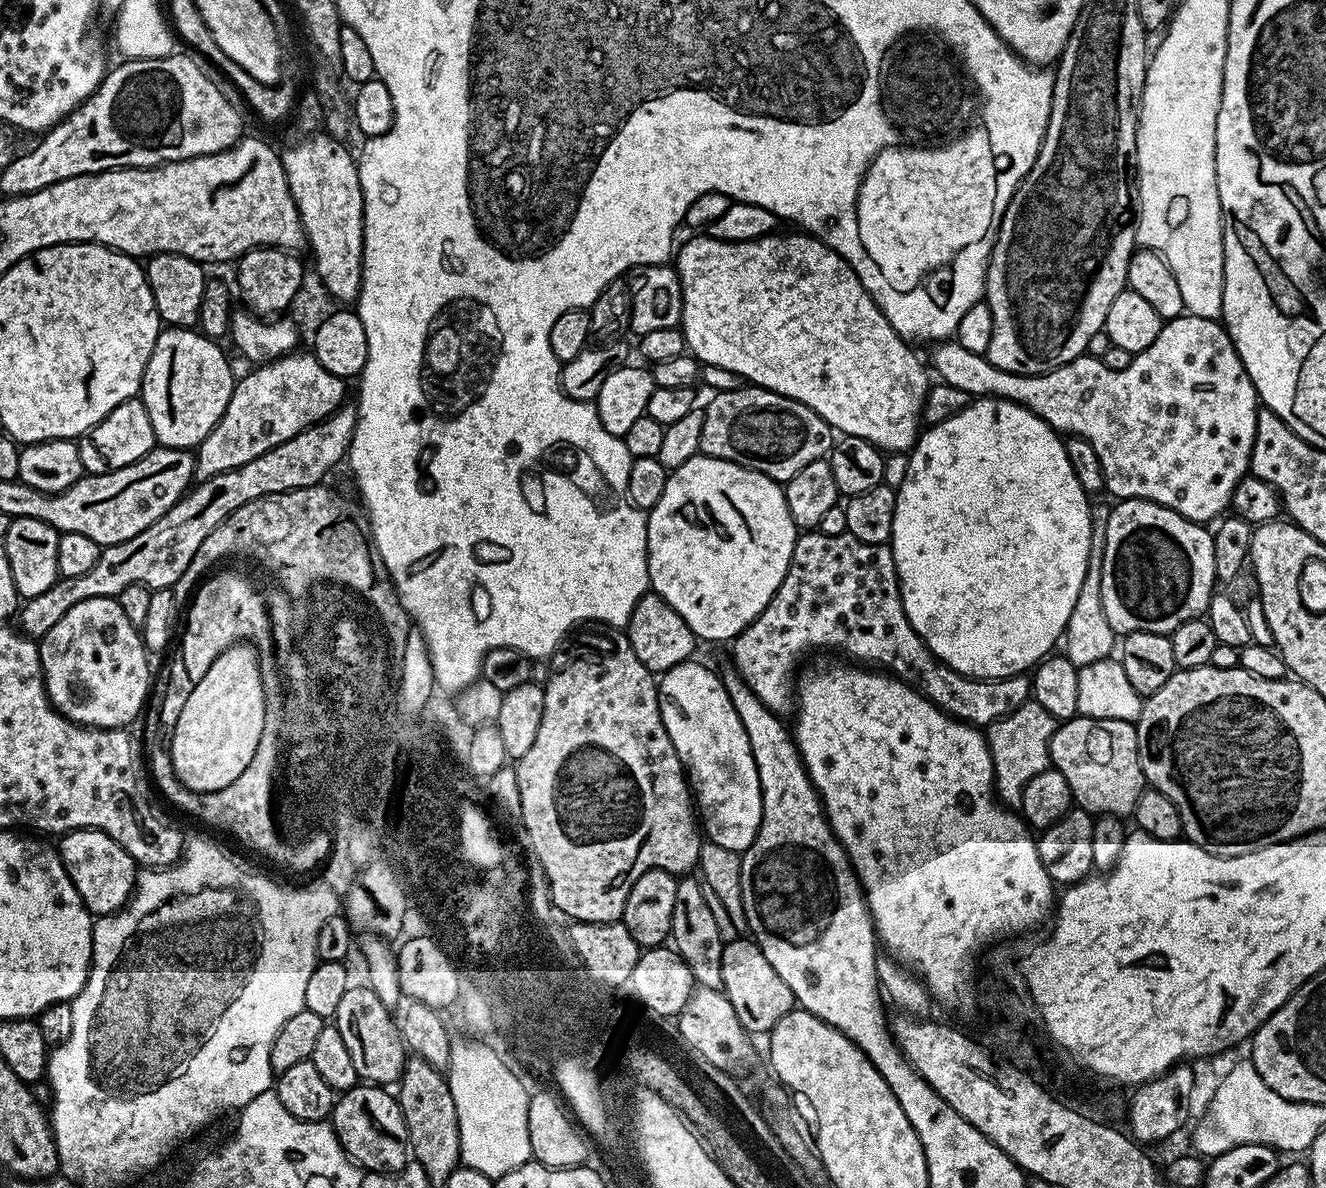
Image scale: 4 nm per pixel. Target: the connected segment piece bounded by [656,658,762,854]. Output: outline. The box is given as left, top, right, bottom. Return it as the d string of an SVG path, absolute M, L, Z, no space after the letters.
M687 660L663 672L656 689L658 706L666 734L670 734L670 742L674 742L674 750L686 769L707 839L743 854L754 842L762 822L758 766L754 766L750 738L746 738L742 718L738 718L738 710L734 710L730 694L726 694L723 679L698 660Z

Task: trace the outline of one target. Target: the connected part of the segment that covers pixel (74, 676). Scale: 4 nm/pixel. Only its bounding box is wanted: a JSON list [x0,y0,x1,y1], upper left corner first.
[39,596,150,729]

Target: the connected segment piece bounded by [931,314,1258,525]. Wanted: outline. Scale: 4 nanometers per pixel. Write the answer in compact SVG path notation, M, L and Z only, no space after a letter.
M1185 314L1161 323L1158 338L1154 338L1154 342L1150 342L1150 346L1146 346L1146 350L1135 353L1130 366L1126 366L1126 370L1110 370L1110 366L1106 366L1103 359L1096 357L1095 360L1092 354L1085 354L1049 372L1043 372L1037 376L1027 376L1026 374L1014 374L1010 370L998 370L998 366L994 366L994 362L990 362L987 355L973 354L972 351L966 350L966 346L962 346L955 338L937 343L933 348L936 349L932 352L933 365L931 364L931 367L934 372L934 367L936 367L936 372L940 375L937 377L943 383L958 386L958 390L962 390L969 398L993 396L996 400L1009 400L1018 406L1026 406L1026 410L1038 414L1038 418L1042 418L1057 432L1061 434L1069 432L1067 434L1069 437L1090 442L1090 446L1094 446L1094 454L1098 454L1098 462L1102 466L1107 495L1109 497L1116 496L1117 501L1149 500L1182 514L1182 518L1192 520L1196 524L1207 525L1208 520L1213 519L1212 521L1215 521L1225 515L1226 509L1232 503L1232 495L1238 486L1238 482L1244 476L1249 475L1248 463L1250 462L1250 454L1254 446L1254 434L1256 433L1258 397L1256 387L1250 382L1250 378L1238 358L1238 350L1234 346L1227 328L1220 320L1207 320L1206 318Z

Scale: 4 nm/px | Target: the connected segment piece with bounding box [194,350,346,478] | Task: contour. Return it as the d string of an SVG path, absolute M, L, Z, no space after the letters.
M311 351L290 352L251 370L253 372L233 383L230 402L226 402L222 418L218 418L214 430L210 430L195 449L197 477L217 476L226 470L246 466L246 462L254 462L258 454L274 450L274 446L334 415L345 403L346 381L330 374Z

